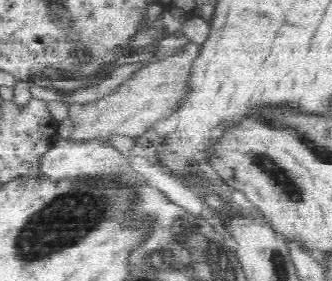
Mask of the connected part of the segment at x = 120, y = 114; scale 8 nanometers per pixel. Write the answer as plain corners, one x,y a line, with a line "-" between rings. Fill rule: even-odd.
190,41
177,55
137,70
116,92
88,104
70,103
65,118
69,120
70,135
65,140
73,143
108,141
115,135
136,139
152,130
154,124
171,115
179,97
185,93
189,68
199,51
199,44

